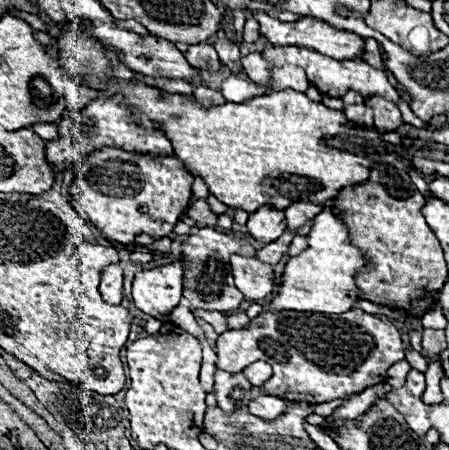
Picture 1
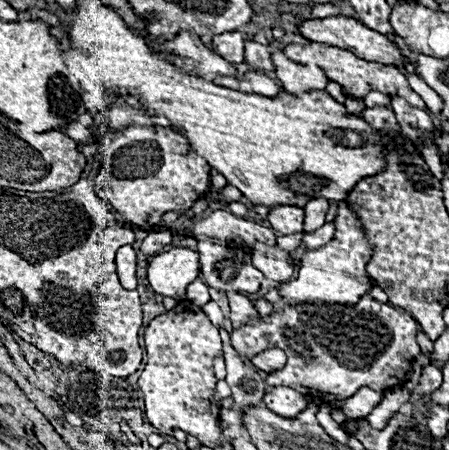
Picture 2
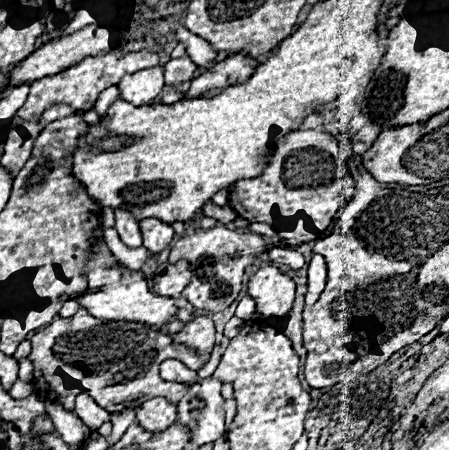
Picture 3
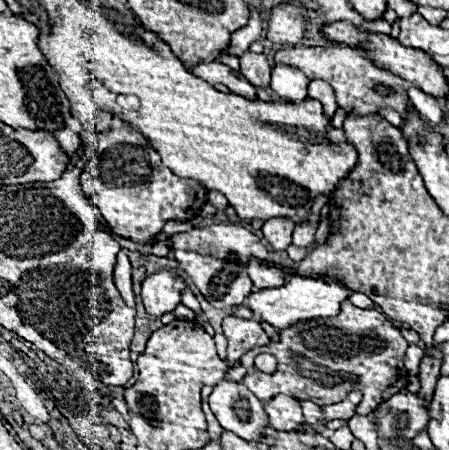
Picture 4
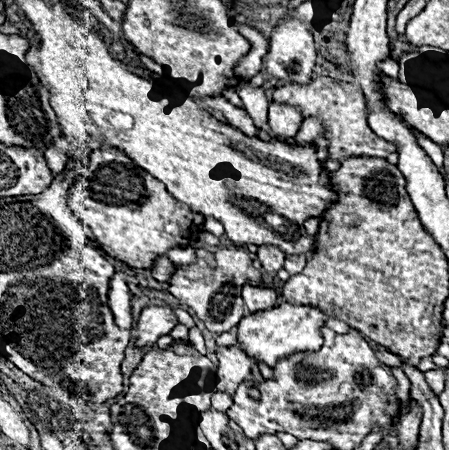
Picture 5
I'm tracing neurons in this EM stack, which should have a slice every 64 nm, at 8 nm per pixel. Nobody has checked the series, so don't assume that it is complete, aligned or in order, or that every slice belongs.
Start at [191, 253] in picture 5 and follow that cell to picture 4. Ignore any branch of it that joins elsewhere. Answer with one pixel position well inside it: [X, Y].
[176, 227]

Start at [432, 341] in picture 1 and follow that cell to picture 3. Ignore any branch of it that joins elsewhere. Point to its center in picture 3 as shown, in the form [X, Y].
[1, 365]

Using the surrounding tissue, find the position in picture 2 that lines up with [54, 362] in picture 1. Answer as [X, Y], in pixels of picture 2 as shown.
[72, 351]

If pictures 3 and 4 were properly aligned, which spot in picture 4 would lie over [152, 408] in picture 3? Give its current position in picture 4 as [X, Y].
[285, 403]

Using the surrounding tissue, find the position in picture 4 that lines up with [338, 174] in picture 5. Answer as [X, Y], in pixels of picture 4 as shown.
[343, 138]

